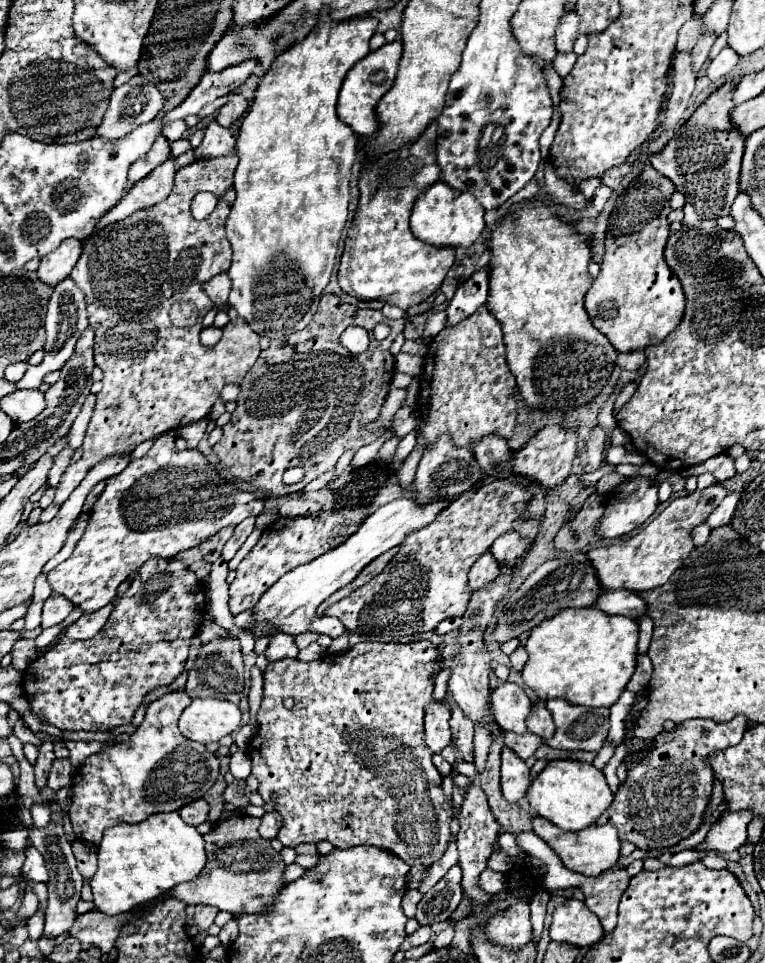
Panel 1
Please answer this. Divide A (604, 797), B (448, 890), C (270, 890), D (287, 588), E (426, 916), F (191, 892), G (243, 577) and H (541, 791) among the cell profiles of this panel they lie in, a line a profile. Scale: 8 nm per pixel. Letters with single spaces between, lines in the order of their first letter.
A H
B E
C F
D
G

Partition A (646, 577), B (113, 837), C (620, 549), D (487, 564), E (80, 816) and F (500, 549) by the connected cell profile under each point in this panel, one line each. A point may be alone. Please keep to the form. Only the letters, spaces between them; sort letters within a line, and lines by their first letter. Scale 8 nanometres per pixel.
A C
B
D
E
F

